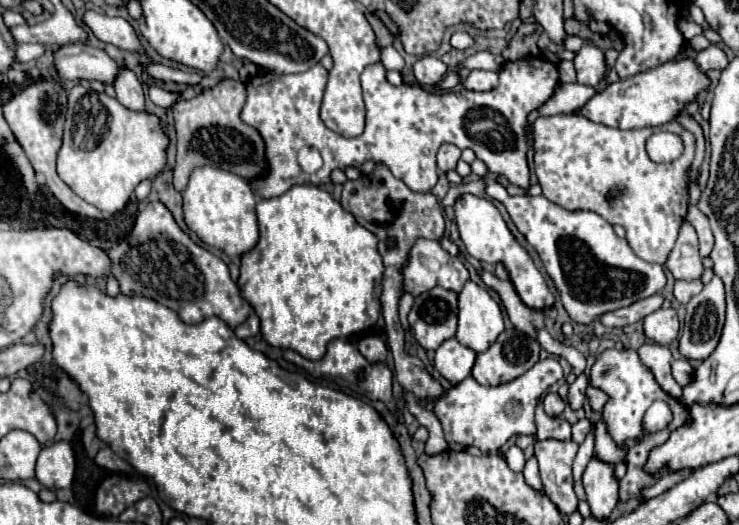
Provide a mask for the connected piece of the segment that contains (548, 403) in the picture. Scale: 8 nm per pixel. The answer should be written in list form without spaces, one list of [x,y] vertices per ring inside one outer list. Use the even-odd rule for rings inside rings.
[[[548,392],[548,394],[544,396],[542,406],[544,406],[544,412],[546,412],[548,416],[560,416],[562,410],[566,408],[564,400],[562,400],[558,394],[554,394],[554,392]]]

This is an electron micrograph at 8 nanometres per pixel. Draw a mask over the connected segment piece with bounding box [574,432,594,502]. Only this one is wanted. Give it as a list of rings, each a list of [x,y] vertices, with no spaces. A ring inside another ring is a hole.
[[[590,432],[586,436],[586,440],[580,444],[580,450],[578,450],[576,460],[574,460],[574,492],[576,492],[576,498],[580,502],[586,500],[584,486],[582,486],[582,474],[584,474],[586,464],[592,458],[592,454],[594,454],[594,432]]]

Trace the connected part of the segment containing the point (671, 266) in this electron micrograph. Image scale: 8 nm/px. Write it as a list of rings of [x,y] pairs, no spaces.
[[[688,222],[682,224],[676,246],[670,252],[664,266],[674,274],[676,280],[702,278],[704,266],[702,266],[702,258],[698,254],[698,236],[696,236],[696,230],[692,228],[692,224],[688,224]]]

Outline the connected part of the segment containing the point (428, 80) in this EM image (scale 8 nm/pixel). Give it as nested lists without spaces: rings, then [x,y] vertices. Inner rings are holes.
[[[422,56],[420,60],[414,62],[414,76],[424,86],[440,82],[444,78],[446,70],[448,70],[448,66],[436,56]]]

